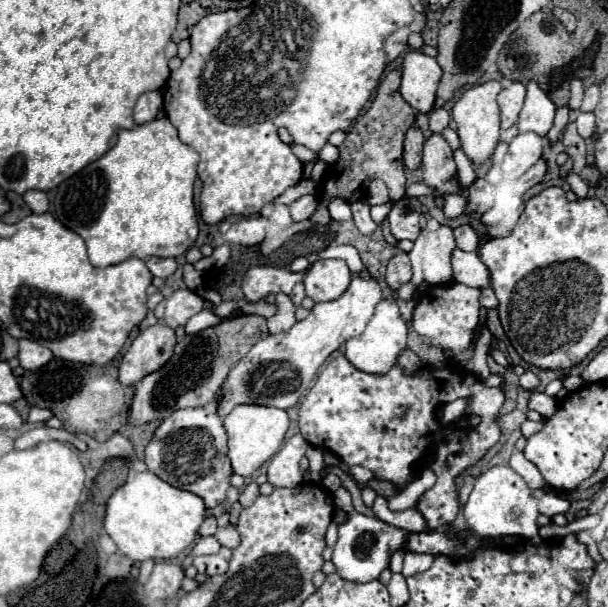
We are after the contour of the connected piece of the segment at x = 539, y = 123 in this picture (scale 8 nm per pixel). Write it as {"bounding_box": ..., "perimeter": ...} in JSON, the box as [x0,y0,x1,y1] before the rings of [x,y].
{"bounding_box":[518,80,556,136],"perimeter":[[[530,80],[526,84],[526,100],[520,112],[518,130],[546,136],[546,132],[552,126],[554,112],[556,112],[556,106],[552,104],[552,100],[540,90],[540,86],[534,80]]]}

